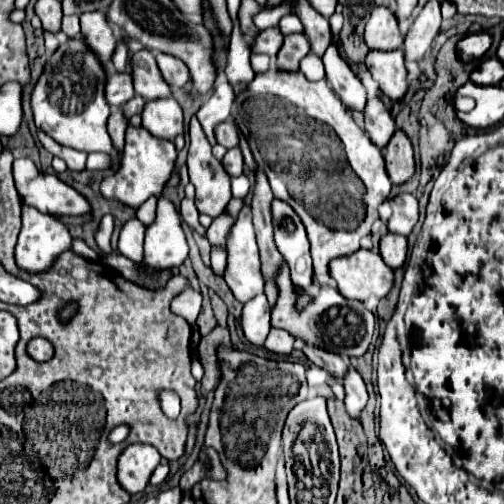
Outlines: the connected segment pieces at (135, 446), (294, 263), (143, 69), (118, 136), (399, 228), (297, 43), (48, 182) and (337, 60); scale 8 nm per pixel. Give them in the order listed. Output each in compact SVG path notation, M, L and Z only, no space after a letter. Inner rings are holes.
M132 443L118 455L116 479L122 489L130 495L144 491L148 479L156 465L160 463L160 453L154 445L148 443Z
M272 199L274 243L292 271L292 283L310 291L312 287L312 257L308 247L306 229L296 211L280 199ZM300 263L300 265L298 265Z
M148 49L134 51L128 59L128 65L132 69L134 77L134 89L144 99L158 99L158 97L170 97L170 87L160 79L160 71L156 67L154 55Z
M122 109L112 111L112 115L108 119L108 133L112 135L112 145L114 145L114 149L118 153L122 153L122 149L124 149L124 131L126 131L126 125L128 125L128 121L124 119Z
M410 193L398 195L398 201L394 201L394 213L388 221L388 231L396 235L408 237L418 221L418 201Z
M292 33L284 37L284 45L276 57L276 67L280 67L282 71L296 71L298 63L302 57L306 57L310 53L310 43L306 39L306 35L302 33Z
M14 159L14 183L22 201L58 217L86 215L90 203L56 175L46 175L30 159Z
M330 45L324 53L324 71L326 81L334 89L334 93L342 99L348 111L364 111L366 105L366 89L350 65L338 55L336 45Z

